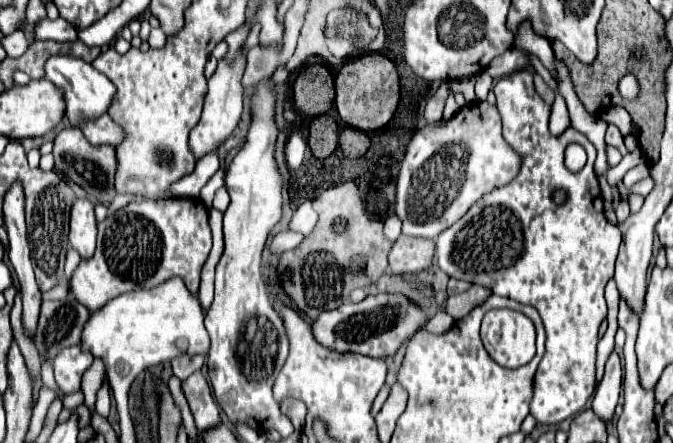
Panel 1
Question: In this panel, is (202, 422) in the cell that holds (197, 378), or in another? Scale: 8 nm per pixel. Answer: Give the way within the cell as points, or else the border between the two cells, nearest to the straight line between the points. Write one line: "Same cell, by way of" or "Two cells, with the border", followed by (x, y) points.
Same cell, by way of (197, 400)

